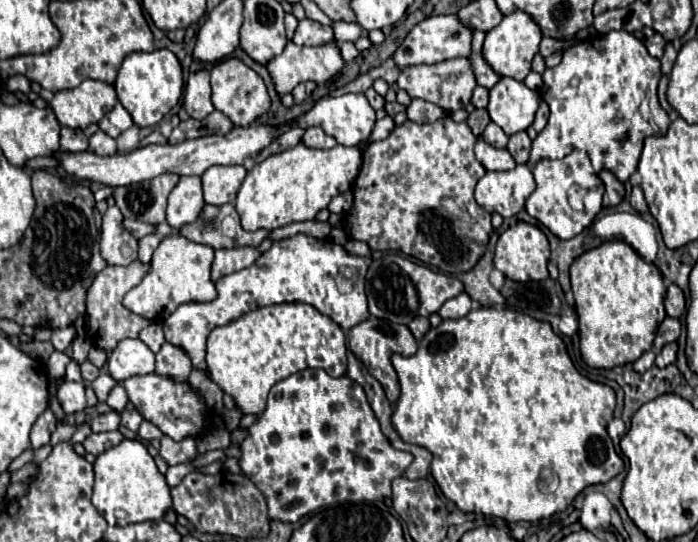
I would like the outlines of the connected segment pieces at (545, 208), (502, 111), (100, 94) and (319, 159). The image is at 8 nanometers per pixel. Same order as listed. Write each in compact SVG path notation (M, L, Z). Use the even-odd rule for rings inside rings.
M573 152L564 159L541 159L533 167L533 175L537 181L535 191L529 195L525 209L531 217L541 221L555 237L559 239L573 239L581 231L587 229L595 215L597 215L602 206L603 192L601 192L601 181L597 175L591 171L591 162L586 154ZM580 172L589 172L589 179L595 181L593 189L580 189Z
M511 77L499 79L489 89L489 117L507 135L525 131L533 123L537 105L539 93L527 89L521 81L513 81Z
M85 79L81 85L69 91L55 93L49 103L57 115L57 121L71 129L85 129L113 109L117 103L115 87L97 79Z
M297 145L283 153L271 155L265 161L257 163L245 177L235 207L241 217L241 225L245 231L267 229L273 231L277 227L309 221L329 205L329 201L345 193L361 167L361 151L357 147L335 145L333 149L309 149L305 145Z

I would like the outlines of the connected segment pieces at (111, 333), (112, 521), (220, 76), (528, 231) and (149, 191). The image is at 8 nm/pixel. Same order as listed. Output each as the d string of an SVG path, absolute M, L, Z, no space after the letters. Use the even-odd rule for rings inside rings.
M139 259L133 261L127 267L107 265L103 271L99 271L87 289L87 335L93 341L93 345L105 349L107 353L117 347L117 343L125 337L137 337L143 327L151 323L151 319L137 315L123 307L123 297L129 289L133 289L149 271L149 263L141 263Z
M125 439L97 457L93 505L109 525L129 525L143 521L161 521L171 509L173 501L165 475L157 469L153 457L141 441Z
M229 57L213 65L211 69L211 89L213 89L213 105L217 111L225 113L233 125L251 125L255 119L265 115L271 107L271 97L267 93L265 81L251 67L247 67L241 59Z
M519 221L517 225L503 231L495 245L495 267L513 281L543 281L549 277L547 261L549 261L549 241L545 233L531 223Z
M165 173L161 177L155 177L153 181L129 187L115 187L113 197L123 217L149 225L159 225L165 221L167 195L171 193L173 185L177 185L177 181L179 177L175 173Z

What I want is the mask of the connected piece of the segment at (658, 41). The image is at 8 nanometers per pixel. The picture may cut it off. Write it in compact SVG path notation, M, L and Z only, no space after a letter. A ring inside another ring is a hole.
M655 33L653 37L649 37L649 39L645 41L645 47L649 49L649 53L651 53L653 57L661 57L661 55L663 55L663 49L665 49L665 39L663 39L659 33Z

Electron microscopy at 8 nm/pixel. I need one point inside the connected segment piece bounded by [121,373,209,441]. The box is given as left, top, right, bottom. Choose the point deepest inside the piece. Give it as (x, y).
(175, 409)

